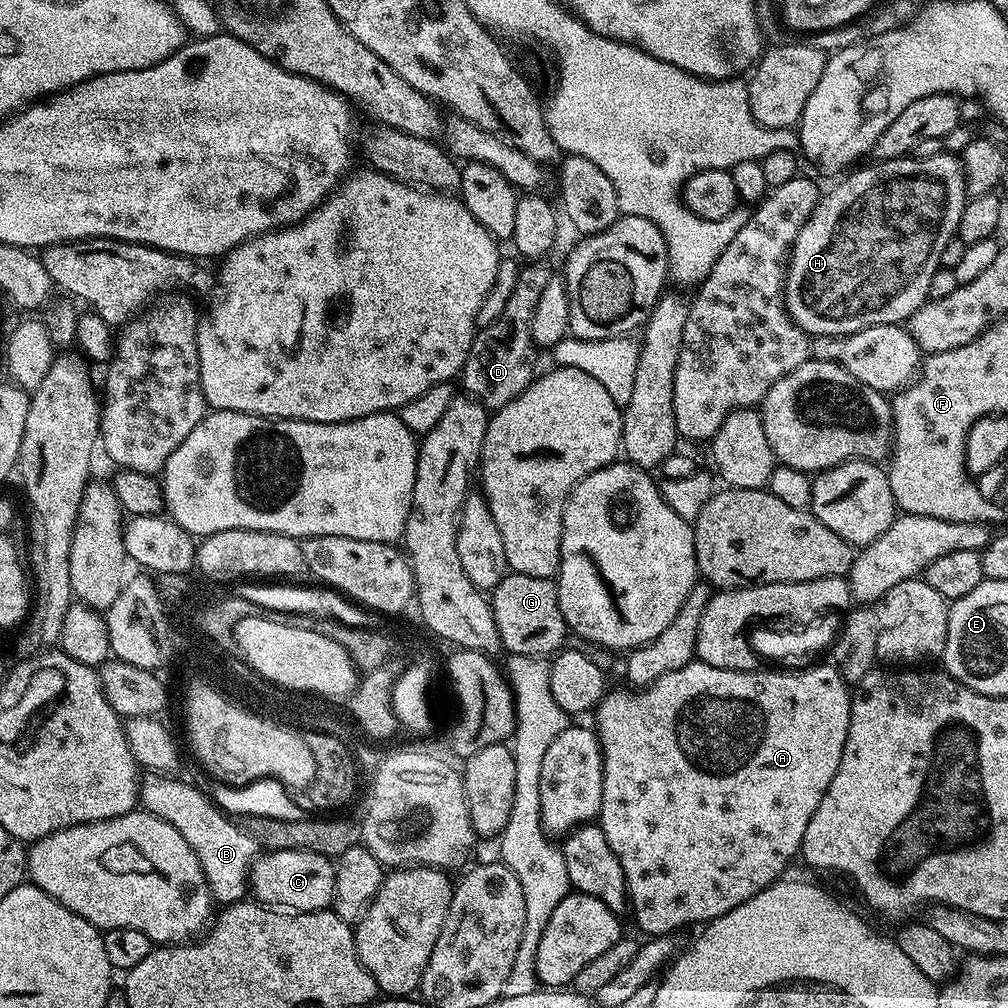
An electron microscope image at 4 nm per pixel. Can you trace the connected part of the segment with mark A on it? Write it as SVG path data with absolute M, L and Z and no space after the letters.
M693 662L682 666L682 670L674 670L670 674L662 674L662 678L658 678L653 684L639 690L627 690L628 692L614 692L608 690L601 698L598 705L594 709L596 716L596 724L594 723L594 731L597 739L600 740L600 749L602 750L602 758L604 759L604 777L602 778L602 806L598 823L600 829L606 834L606 842L610 842L610 850L614 850L614 858L618 858L618 862L622 862L622 870L626 878L626 890L628 891L628 902L630 905L630 916L636 919L636 924L645 933L645 937L666 936L669 934L679 933L679 928L684 928L687 924L703 925L709 920L716 920L722 914L726 914L730 910L734 910L734 906L742 906L742 902L746 902L750 898L754 898L754 894L758 894L762 890L766 890L769 886L776 883L785 875L784 872L788 868L788 863L792 859L797 859L800 851L800 843L806 834L806 826L810 826L810 818L814 818L814 810L818 810L818 802L822 802L822 794L826 794L826 790L830 790L830 782L834 779L835 772L838 771L838 762L842 762L842 750L846 746L846 734L850 726L850 706L852 698L850 695L849 685L845 684L840 672L828 662L820 664L817 668L814 666L805 667L805 672L743 672L739 667L734 670L726 670L725 668L715 668L709 664Z

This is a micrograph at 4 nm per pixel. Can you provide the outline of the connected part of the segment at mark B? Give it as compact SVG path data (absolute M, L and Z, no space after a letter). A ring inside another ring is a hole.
M145 775L139 794L143 811L162 818L170 826L174 826L174 830L178 830L182 838L186 838L190 850L202 866L208 880L208 889L212 891L213 901L217 905L239 904L250 892L252 863L258 855L256 840L235 819L225 815L213 803L207 791L200 791L191 782L183 784L178 779L171 775Z

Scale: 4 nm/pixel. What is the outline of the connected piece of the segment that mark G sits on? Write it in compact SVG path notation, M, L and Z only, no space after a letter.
M521 572L506 574L502 582L492 589L490 603L494 626L498 628L500 646L505 653L552 658L565 647L564 639L570 636L568 624L558 606L556 585L549 577Z

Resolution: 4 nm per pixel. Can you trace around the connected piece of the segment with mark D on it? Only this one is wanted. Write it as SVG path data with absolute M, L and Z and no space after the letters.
M544 262L525 263L518 274L518 282L514 282L514 294L510 294L506 310L502 310L498 322L479 329L472 338L462 373L463 391L484 408L495 410L506 406L532 384L534 306L538 306L538 298L542 298L542 290L546 290L546 282L550 282L554 274L553 269L548 269L546 265Z

